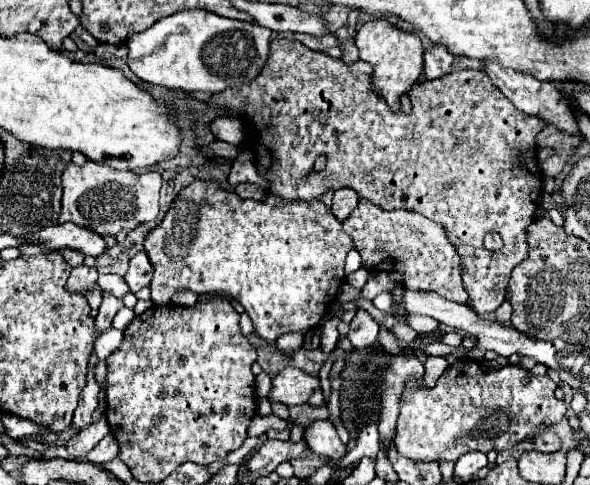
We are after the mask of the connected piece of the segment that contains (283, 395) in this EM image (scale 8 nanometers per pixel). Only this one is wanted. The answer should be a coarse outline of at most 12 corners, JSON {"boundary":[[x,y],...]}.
{"boundary":[[298,368],[276,374],[268,400],[306,404],[320,378]]}

